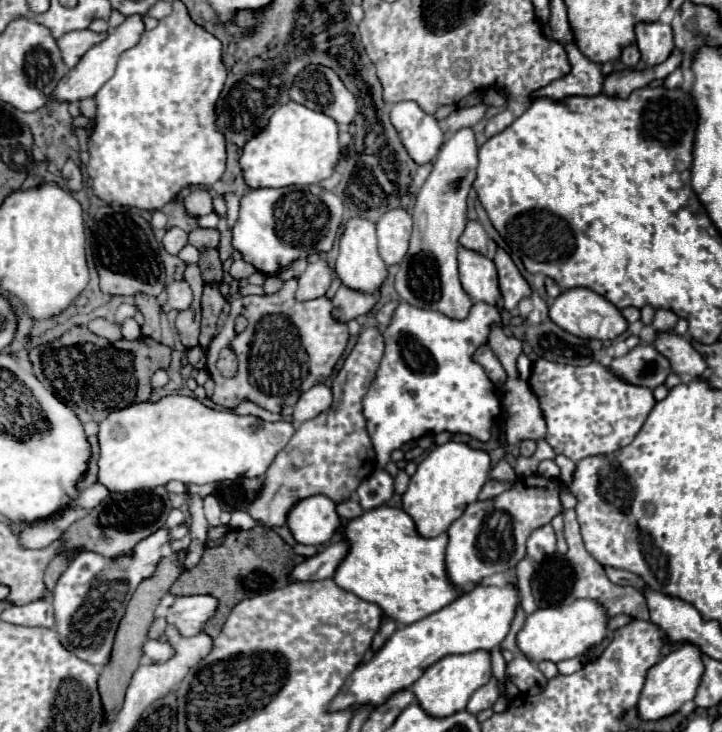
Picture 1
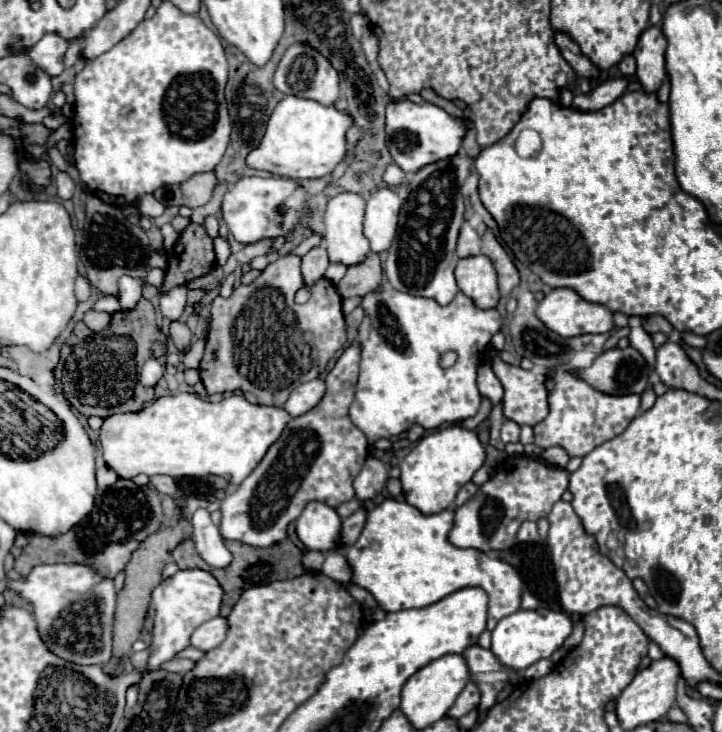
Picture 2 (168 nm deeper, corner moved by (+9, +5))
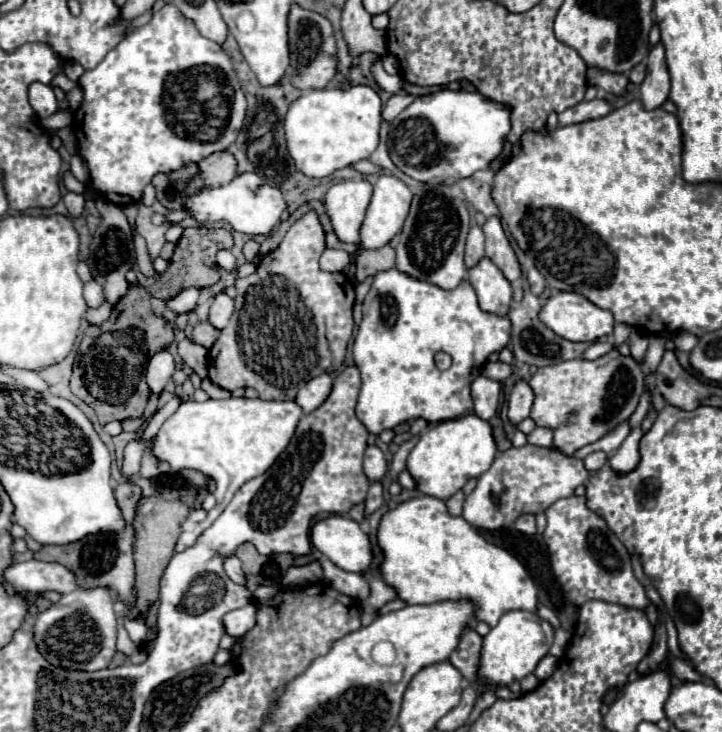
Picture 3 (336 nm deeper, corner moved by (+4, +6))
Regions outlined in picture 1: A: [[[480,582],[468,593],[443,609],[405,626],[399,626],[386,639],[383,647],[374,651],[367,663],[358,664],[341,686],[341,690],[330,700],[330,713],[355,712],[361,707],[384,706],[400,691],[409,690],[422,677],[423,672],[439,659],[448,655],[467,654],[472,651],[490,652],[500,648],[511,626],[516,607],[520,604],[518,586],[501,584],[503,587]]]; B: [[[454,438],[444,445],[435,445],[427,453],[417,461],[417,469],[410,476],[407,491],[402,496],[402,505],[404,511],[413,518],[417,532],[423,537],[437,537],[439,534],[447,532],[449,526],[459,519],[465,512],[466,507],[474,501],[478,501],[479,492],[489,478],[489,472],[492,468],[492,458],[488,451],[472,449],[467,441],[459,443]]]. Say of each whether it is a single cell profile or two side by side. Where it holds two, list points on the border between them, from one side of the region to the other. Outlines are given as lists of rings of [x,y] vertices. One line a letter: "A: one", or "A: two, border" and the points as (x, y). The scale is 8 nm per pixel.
A: one
B: one

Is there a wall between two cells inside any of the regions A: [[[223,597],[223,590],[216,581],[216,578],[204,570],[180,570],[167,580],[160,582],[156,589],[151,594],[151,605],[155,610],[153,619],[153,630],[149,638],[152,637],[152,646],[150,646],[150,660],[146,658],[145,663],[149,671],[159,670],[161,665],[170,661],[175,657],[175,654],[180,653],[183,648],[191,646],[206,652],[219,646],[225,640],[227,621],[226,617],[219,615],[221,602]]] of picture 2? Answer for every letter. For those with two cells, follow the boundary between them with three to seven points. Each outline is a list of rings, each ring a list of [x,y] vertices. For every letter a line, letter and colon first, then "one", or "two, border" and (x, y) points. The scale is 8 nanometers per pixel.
A: two, border (219, 615), (204, 621), (190, 635), (189, 643), (191, 645)

